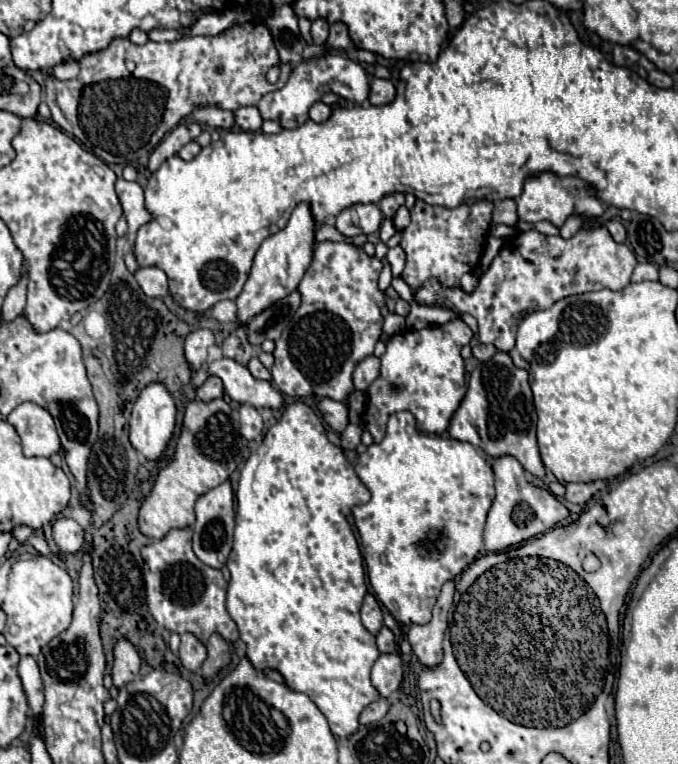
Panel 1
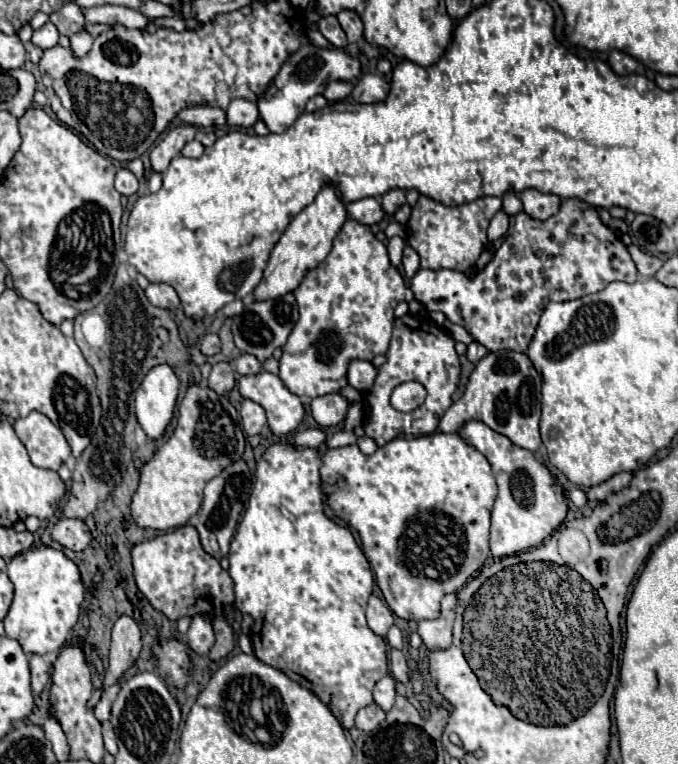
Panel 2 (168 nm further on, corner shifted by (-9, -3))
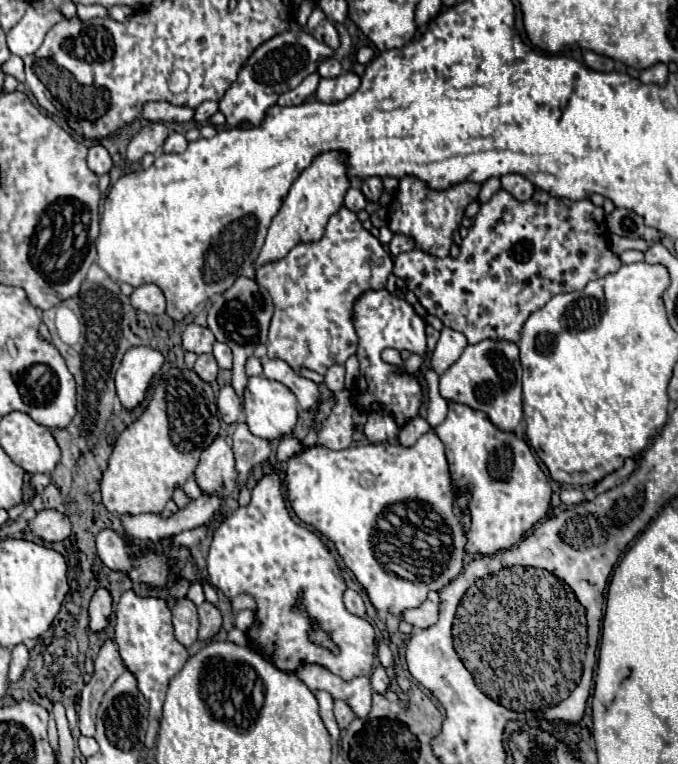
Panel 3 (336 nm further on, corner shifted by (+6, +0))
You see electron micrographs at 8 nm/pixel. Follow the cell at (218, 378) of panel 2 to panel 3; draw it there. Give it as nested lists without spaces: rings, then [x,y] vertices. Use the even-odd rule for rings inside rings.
[[[200,355],[196,365],[194,365],[194,371],[196,375],[206,381],[206,383],[214,383],[216,381],[216,375],[218,375],[218,365],[216,365],[216,359],[212,355]]]

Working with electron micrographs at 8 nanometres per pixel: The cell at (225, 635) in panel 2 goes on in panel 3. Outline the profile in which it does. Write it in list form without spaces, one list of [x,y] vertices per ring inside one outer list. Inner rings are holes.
[[[204,601],[200,607],[198,607],[198,615],[200,615],[200,629],[198,629],[198,639],[200,641],[210,641],[222,627],[222,617],[220,617],[220,611]]]

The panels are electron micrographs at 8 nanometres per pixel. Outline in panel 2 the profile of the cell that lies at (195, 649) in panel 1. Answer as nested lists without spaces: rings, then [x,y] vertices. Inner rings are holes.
[[[193,616],[191,618],[191,626],[185,634],[185,640],[189,644],[189,648],[201,656],[207,656],[211,646],[215,644],[215,636],[213,636],[213,626],[211,626],[211,618],[209,616]]]

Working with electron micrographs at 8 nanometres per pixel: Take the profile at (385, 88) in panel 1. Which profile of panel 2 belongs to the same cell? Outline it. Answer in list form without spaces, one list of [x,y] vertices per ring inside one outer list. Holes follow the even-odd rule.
[[[363,74],[353,92],[351,92],[351,98],[355,102],[361,102],[361,104],[373,104],[373,102],[379,102],[383,100],[383,96],[387,96],[387,88],[389,84],[385,82],[383,76],[379,74]]]

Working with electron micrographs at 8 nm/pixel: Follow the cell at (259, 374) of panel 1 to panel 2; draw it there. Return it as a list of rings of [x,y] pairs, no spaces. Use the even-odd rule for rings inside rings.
[[[239,354],[239,356],[233,360],[233,364],[235,364],[237,374],[241,374],[241,376],[249,376],[249,374],[259,374],[259,372],[261,372],[259,362],[257,362],[255,356],[251,356],[251,354]]]

